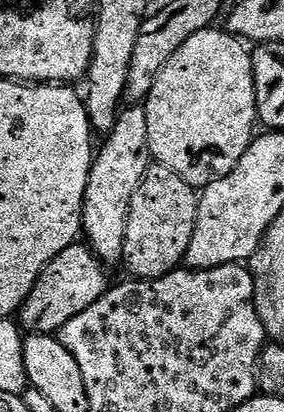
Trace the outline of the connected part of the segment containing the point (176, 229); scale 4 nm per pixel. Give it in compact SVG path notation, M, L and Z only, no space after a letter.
M150 165L139 188L131 196L123 240L123 266L133 273L130 275L134 279L162 278L185 262L185 253L195 232L198 197L198 191L171 172L171 168Z

